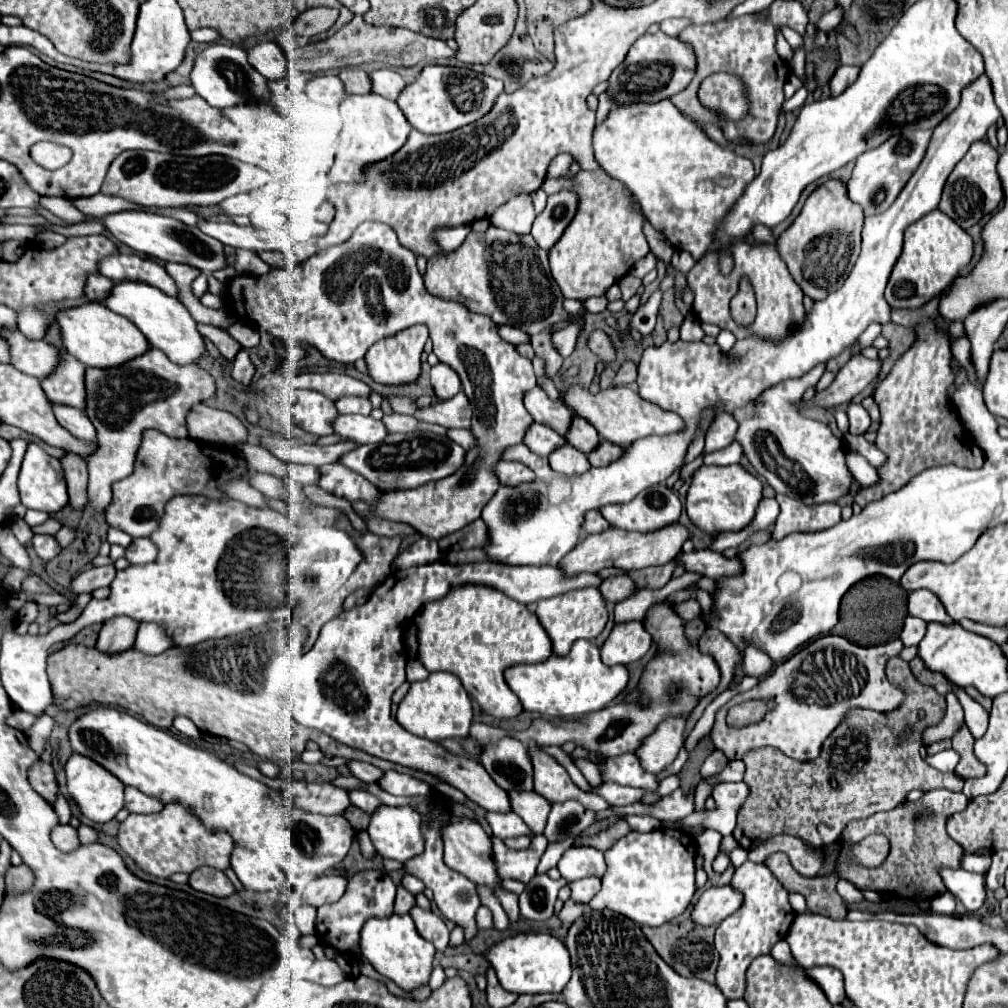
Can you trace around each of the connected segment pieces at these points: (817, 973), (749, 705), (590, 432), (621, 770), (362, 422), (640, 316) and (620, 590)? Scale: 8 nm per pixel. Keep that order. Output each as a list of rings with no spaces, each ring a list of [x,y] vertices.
[[[812,966],[812,968],[804,968],[806,978],[814,980],[814,984],[820,984],[822,992],[826,994],[826,998],[832,1004],[840,1004],[846,994],[844,994],[844,982],[842,982],[842,972],[834,970],[832,966]]]
[[[750,700],[742,702],[738,706],[732,706],[728,710],[728,726],[732,728],[744,728],[750,724],[756,724],[764,718],[764,714],[770,710],[770,700]]]
[[[574,416],[570,424],[570,434],[566,434],[566,442],[582,450],[584,454],[590,454],[590,450],[594,450],[600,444],[600,438],[596,428],[590,426],[590,422],[586,422],[580,416]]]
[[[620,754],[614,758],[606,758],[606,774],[604,782],[618,782],[620,786],[632,786],[642,788],[648,792],[654,792],[658,788],[658,778],[652,774],[646,774],[642,766],[638,764],[638,758],[634,754]]]
[[[354,414],[336,416],[336,420],[332,422],[332,430],[342,438],[354,440],[356,444],[378,444],[388,434],[380,420],[374,420],[372,416]]]
[[[658,288],[649,297],[648,302],[644,306],[639,307],[632,315],[629,325],[644,336],[651,335],[656,326],[661,299],[662,292]]]
[[[620,574],[620,576],[612,576],[612,578],[602,580],[602,584],[600,584],[598,590],[602,592],[602,596],[604,596],[606,600],[610,600],[610,602],[620,602],[620,600],[624,600],[624,598],[628,598],[628,596],[634,594],[636,584],[634,584],[628,576],[622,576],[622,574]]]

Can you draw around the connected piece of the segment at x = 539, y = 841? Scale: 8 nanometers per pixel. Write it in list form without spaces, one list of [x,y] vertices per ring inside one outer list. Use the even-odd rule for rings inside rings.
[[[542,834],[532,838],[532,844],[526,850],[510,850],[500,838],[494,838],[494,862],[500,878],[512,878],[520,882],[530,882],[536,874],[542,852],[546,850],[546,838]]]

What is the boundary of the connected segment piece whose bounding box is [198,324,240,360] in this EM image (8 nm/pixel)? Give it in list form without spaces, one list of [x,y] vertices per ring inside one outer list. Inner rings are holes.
[[[200,324],[198,326],[198,332],[204,336],[205,339],[208,338],[210,342],[216,344],[216,348],[220,350],[220,354],[226,358],[226,360],[234,360],[238,350],[240,350],[240,344],[236,340],[232,340],[224,330],[220,328],[214,328],[214,326],[204,326]]]

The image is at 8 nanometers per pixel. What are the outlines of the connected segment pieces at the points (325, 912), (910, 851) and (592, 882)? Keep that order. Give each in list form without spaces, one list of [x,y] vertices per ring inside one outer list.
[[[366,870],[356,874],[348,886],[344,896],[334,902],[334,904],[326,904],[318,908],[318,918],[316,918],[316,936],[318,942],[322,946],[330,946],[334,950],[338,950],[340,954],[350,956],[352,960],[354,954],[352,950],[358,946],[360,942],[360,930],[366,924],[366,920],[370,918],[388,918],[392,916],[392,906],[394,906],[394,896],[396,896],[396,884],[388,878],[386,872],[380,870]]]
[[[930,790],[916,802],[904,802],[888,812],[878,812],[868,818],[860,818],[848,822],[846,832],[838,840],[838,848],[850,848],[868,834],[884,834],[890,840],[890,852],[886,860],[876,868],[866,868],[856,864],[854,860],[846,860],[836,866],[836,874],[842,880],[852,882],[858,888],[870,888],[874,892],[892,894],[898,898],[914,898],[926,894],[926,898],[940,896],[946,892],[942,878],[938,874],[940,868],[960,868],[960,858],[964,854],[962,846],[954,842],[946,832],[946,816],[954,812],[962,812],[968,806],[968,798],[964,794],[954,794],[950,790]]]
[[[600,878],[576,880],[570,884],[570,888],[572,888],[572,900],[588,906],[590,898],[594,898],[594,894],[598,894],[598,890],[600,890]]]

